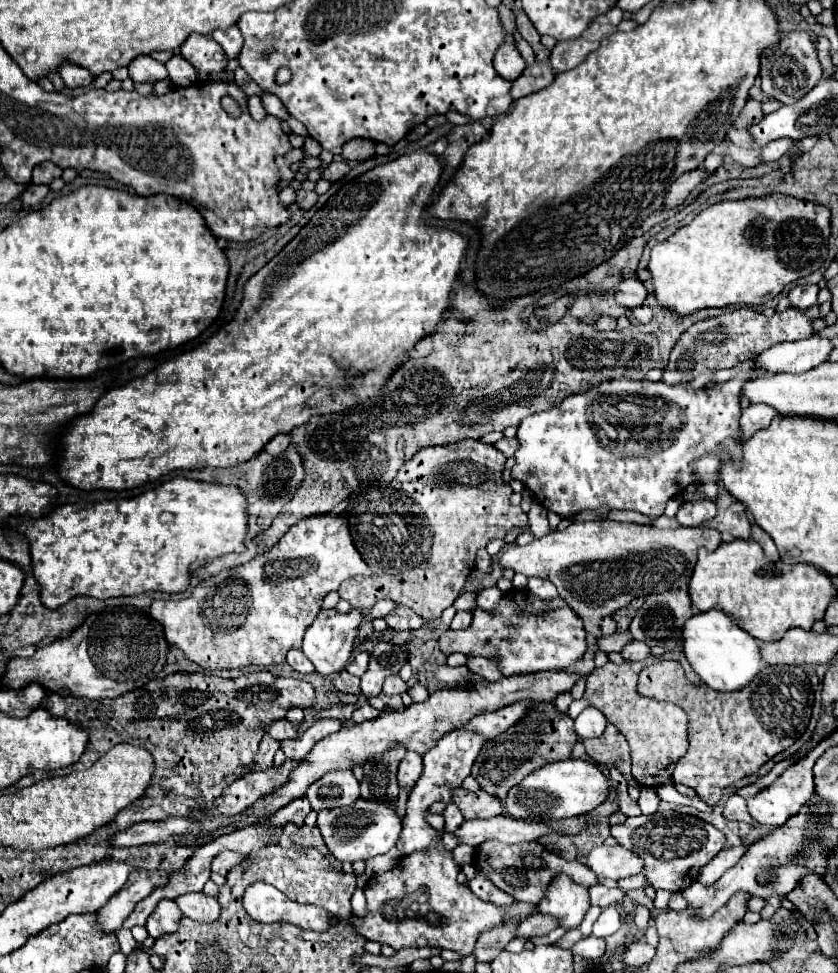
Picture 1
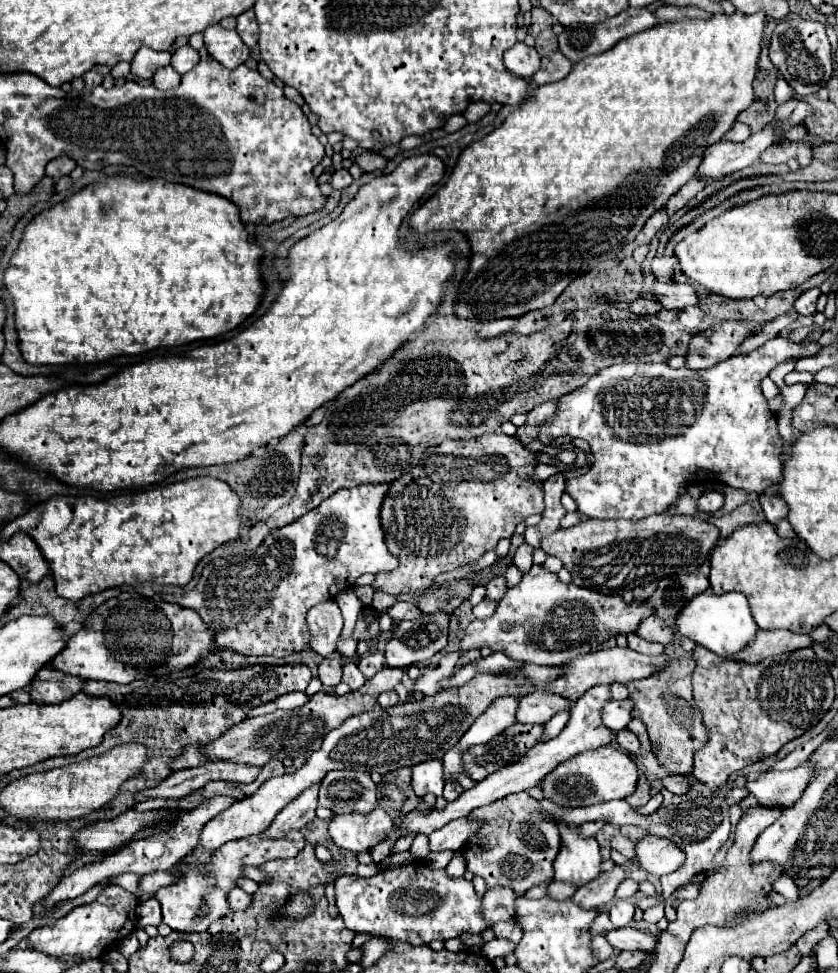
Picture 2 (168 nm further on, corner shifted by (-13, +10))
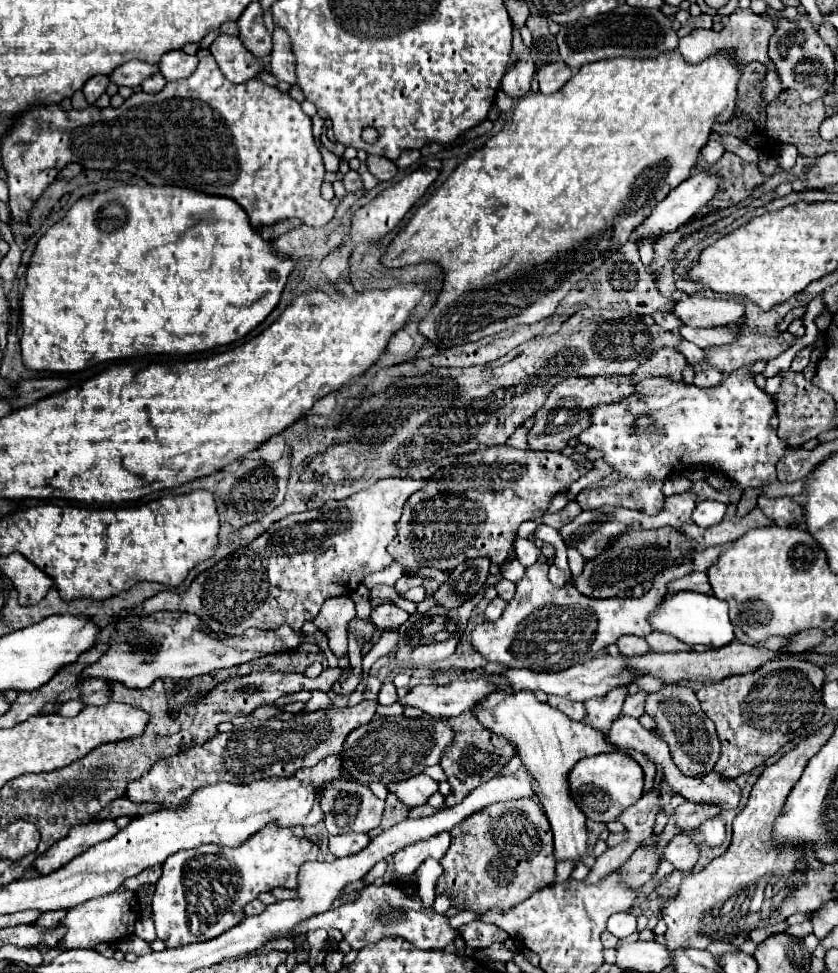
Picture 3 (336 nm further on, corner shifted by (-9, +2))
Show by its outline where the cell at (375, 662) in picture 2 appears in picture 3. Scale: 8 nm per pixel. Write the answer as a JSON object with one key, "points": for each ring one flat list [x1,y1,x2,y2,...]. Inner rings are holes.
{"points":[[369,675,369,677,367,677,367,681,365,681,363,697,365,697,365,699,377,699,379,689,381,689,381,681,379,681,375,675]]}

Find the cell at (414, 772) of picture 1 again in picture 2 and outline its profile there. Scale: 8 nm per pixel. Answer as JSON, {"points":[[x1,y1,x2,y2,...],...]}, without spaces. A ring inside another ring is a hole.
{"points":[[427,761,411,767,411,787,417,797,433,793,441,797,443,793,443,765,441,761]]}

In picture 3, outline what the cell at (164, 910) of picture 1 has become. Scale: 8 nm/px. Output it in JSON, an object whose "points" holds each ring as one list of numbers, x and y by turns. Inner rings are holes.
{"points":[[269,823,265,829,257,831,239,847,209,843,189,851,177,851,163,863,163,875,155,885,155,893,151,901,157,937,167,947,183,947,219,937,223,931,231,929,235,923,243,919,243,907,249,901,253,901,259,893,271,891,273,887,287,887,287,889,295,887,299,867,305,861,317,859,317,855,319,855,319,847,313,841,309,841,307,837,295,837,291,829,277,827,275,823]]}

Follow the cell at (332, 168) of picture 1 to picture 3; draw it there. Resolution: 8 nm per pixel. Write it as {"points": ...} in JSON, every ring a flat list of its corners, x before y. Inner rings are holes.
{"points":[[369,155,367,157,367,169,379,181,387,181,387,179,391,179,397,173,395,163,385,159,385,157,379,157,379,155]]}

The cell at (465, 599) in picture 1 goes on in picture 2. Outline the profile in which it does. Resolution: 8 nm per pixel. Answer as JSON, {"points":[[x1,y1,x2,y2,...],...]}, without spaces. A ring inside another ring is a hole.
{"points":[[493,577,485,587,487,587,487,597,493,601,499,601,509,589,505,583,505,577]]}

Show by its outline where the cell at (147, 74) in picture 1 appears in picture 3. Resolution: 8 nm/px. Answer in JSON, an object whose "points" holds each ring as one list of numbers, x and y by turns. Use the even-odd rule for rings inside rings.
{"points":[[129,61,123,63,121,67,117,67,111,73,111,81,115,81,117,85,125,85,125,87,137,87,141,85,147,77,155,75,159,71,159,65,153,63,143,63,143,61]]}

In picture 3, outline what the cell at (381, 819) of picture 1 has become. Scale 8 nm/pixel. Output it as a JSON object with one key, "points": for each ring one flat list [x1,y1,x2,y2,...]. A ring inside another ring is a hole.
{"points":[[343,833,343,835,331,835,329,837,329,849,335,857,347,857,347,855,355,855,357,851,361,851,363,847,367,847,369,843,369,835,367,833]]}

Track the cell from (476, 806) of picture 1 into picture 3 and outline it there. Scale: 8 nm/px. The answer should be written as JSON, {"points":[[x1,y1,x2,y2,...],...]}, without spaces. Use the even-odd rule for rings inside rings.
{"points":[[519,799,507,803,493,803,479,811,479,815,471,815,459,823,459,827,451,829,451,847,447,855,441,859,443,875,437,881,437,893,451,893,453,905,465,903,467,909,485,913,491,909,509,911,533,893,551,885,555,879,555,857,553,857,553,835,547,823,547,817,539,803,533,799]]}

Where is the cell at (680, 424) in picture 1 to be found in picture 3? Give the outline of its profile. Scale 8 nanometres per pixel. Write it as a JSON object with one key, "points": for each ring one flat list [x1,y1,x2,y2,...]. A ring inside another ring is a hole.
{"points":[[751,365,735,369,717,387,697,387,693,383,689,385,685,381,673,381,667,377,651,377,635,383,635,391,627,399,591,407,591,425,577,435,577,441,601,451,603,459,611,465,611,471,619,473,619,481,603,489,581,491,577,495,579,507,583,511,593,511,605,505,621,505,625,509,655,515,663,511,665,505,665,495,661,491,665,479,673,473,683,473,697,465,713,471,723,471,723,475,737,483,741,489,763,487,777,481,775,465,783,457,787,445,777,437,777,431,769,423,771,417,775,417,775,403,771,395,755,385,755,375,749,369]]}

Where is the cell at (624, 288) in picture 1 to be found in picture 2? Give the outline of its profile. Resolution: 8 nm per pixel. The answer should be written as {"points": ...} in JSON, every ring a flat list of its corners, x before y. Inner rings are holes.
{"points":[[657,281,653,293,657,295,657,301,665,309,681,311,685,307,691,307,691,305,699,303,697,289,693,285,687,285,687,283,675,283,675,281,661,283,661,281]]}

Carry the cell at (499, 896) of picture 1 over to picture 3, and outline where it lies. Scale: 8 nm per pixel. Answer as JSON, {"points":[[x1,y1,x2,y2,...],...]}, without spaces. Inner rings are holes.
{"points":[[481,919,463,925,461,931,463,931,465,943,467,943,469,947,473,947,473,949,477,949,477,947,487,947,487,945,491,945,491,943,495,943,495,941,501,941,501,943,503,943,503,941,509,937,507,931,503,931,501,927,497,927,497,925,493,925,493,923,485,923,485,921,481,921]]}

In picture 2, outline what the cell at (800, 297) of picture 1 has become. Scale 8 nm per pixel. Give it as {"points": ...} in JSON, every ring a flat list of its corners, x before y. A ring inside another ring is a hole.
{"points":[[809,289,805,291,797,301,795,301,795,311,799,315,813,315,815,313,815,303,817,303,817,297,821,295,819,289]]}

